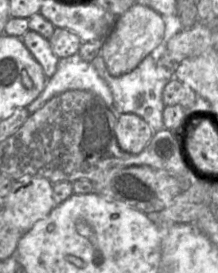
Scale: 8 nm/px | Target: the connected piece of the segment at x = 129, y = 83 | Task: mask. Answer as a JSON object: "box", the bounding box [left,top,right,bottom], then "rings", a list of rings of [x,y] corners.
{"box":[92,42,174,132],"rings":[[[165,42],[143,59],[134,70],[121,76],[110,74],[100,54],[92,61],[98,74],[107,82],[112,92],[114,111],[117,114],[131,113],[138,115],[150,126],[153,132],[166,129],[163,123],[163,109],[165,104],[162,100],[162,92],[169,79],[174,77],[174,74],[165,73],[162,68],[159,69],[157,66],[157,60],[164,51]]]}

